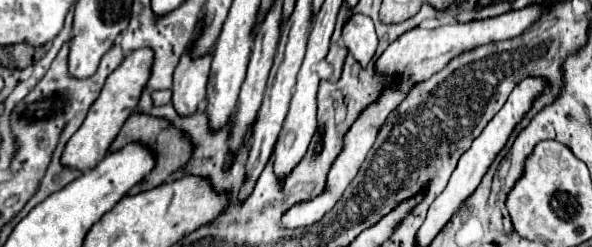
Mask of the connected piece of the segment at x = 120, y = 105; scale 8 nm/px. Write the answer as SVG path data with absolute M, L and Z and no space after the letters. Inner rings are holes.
M134 50L124 58L124 62L108 76L98 100L92 104L84 124L78 132L68 140L66 150L62 154L62 164L76 170L94 168L106 154L108 146L112 146L112 138L116 138L116 130L126 122L126 118L136 110L140 102L140 94L148 84L148 66L152 66L152 50Z

